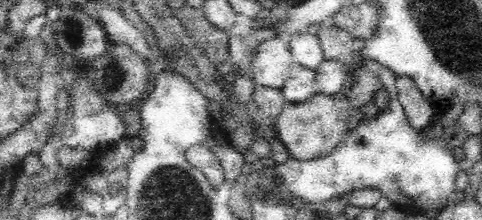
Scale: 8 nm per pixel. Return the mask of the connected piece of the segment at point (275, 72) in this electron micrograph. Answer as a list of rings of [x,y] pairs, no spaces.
[[[279,36],[261,41],[247,71],[254,86],[282,90],[294,58]]]

